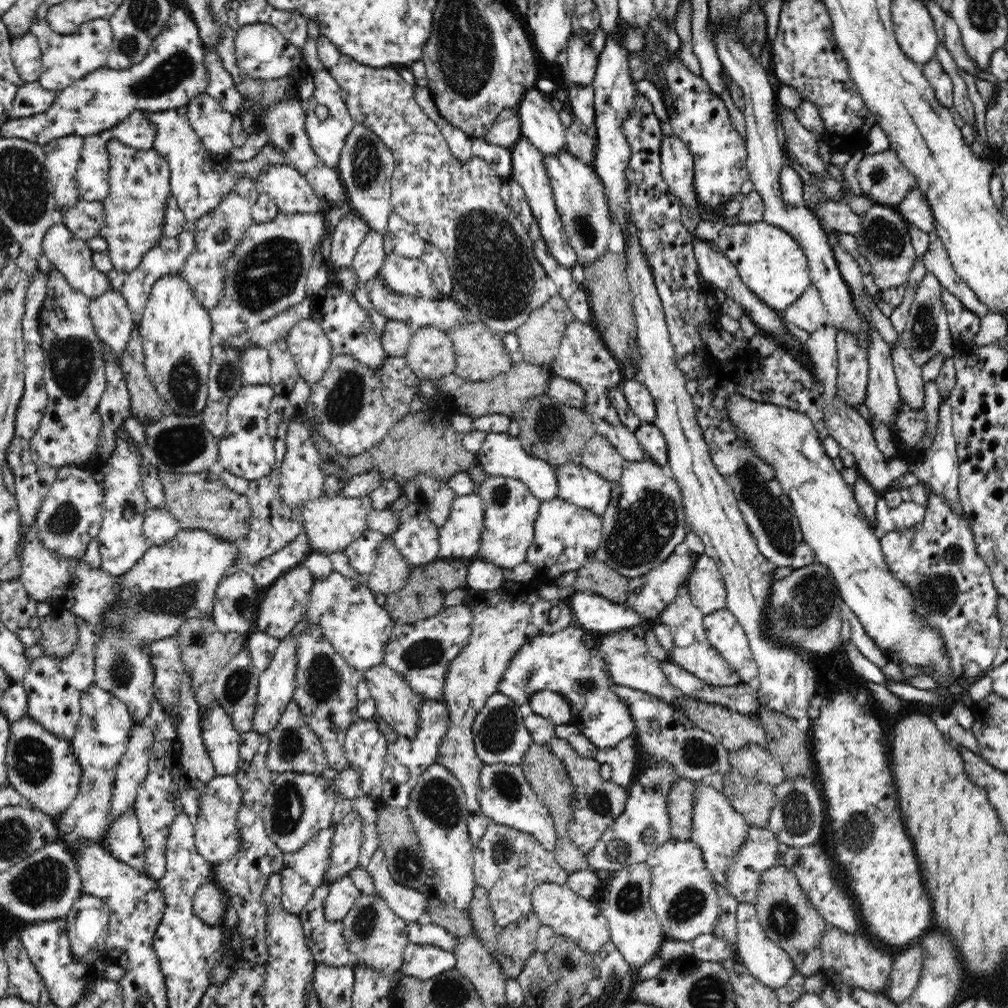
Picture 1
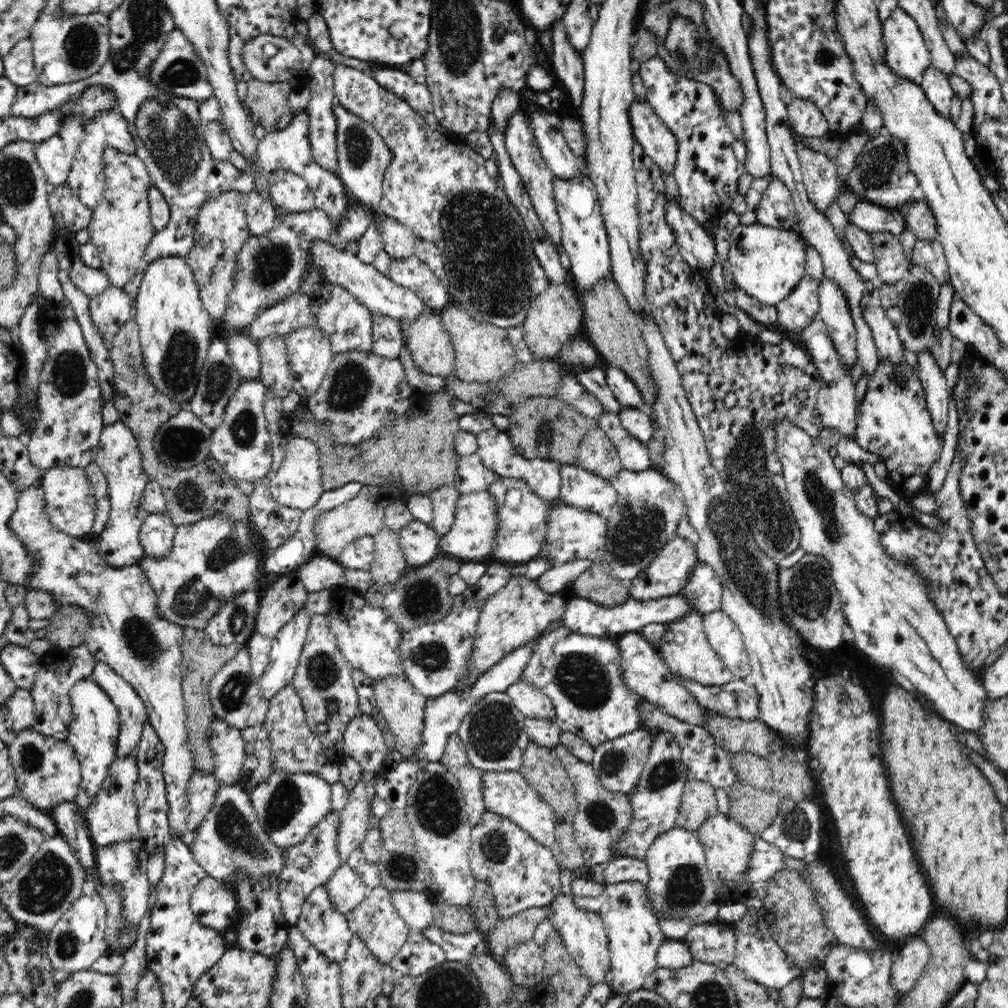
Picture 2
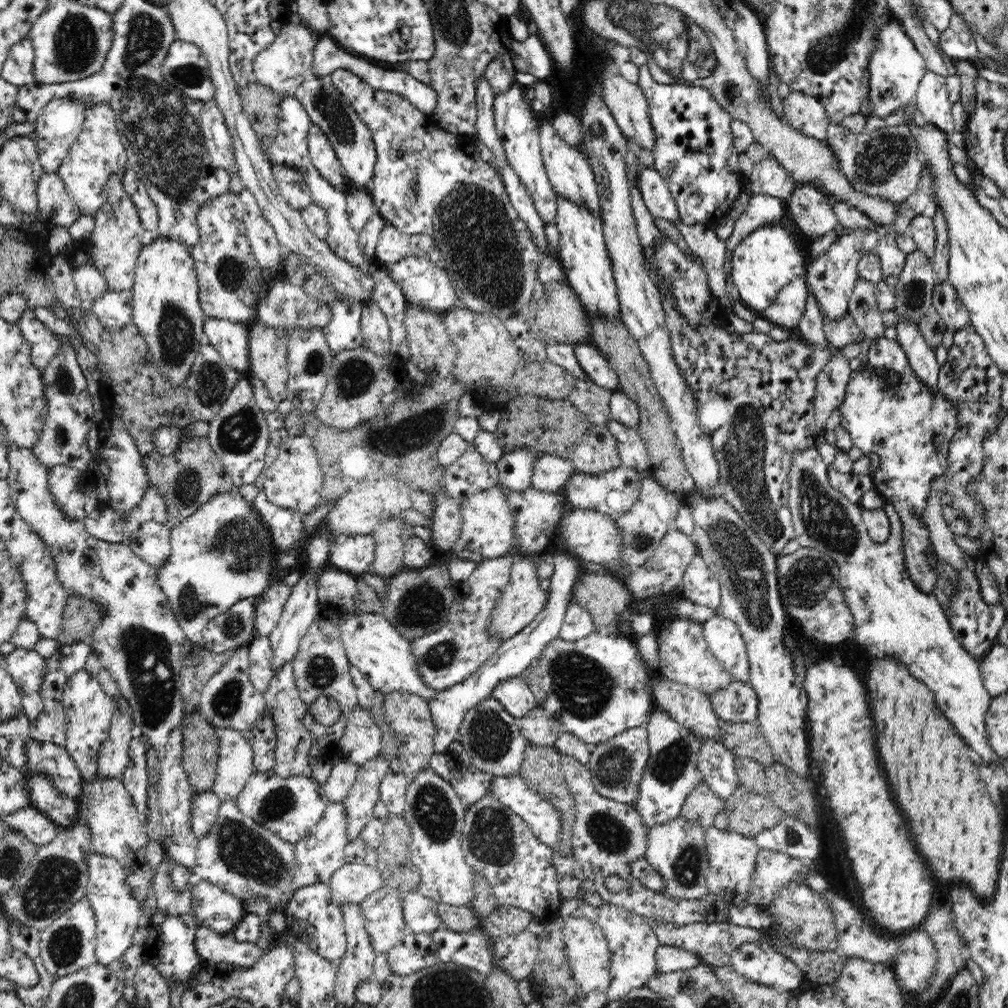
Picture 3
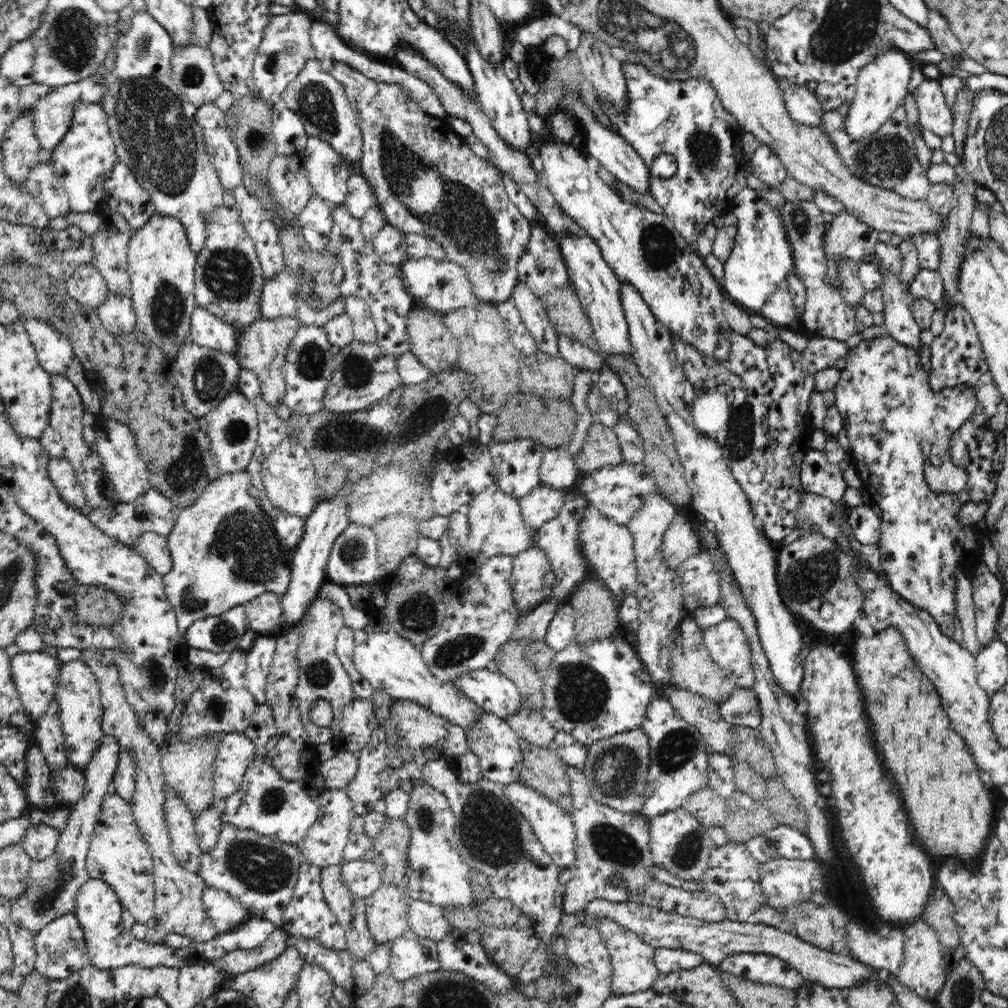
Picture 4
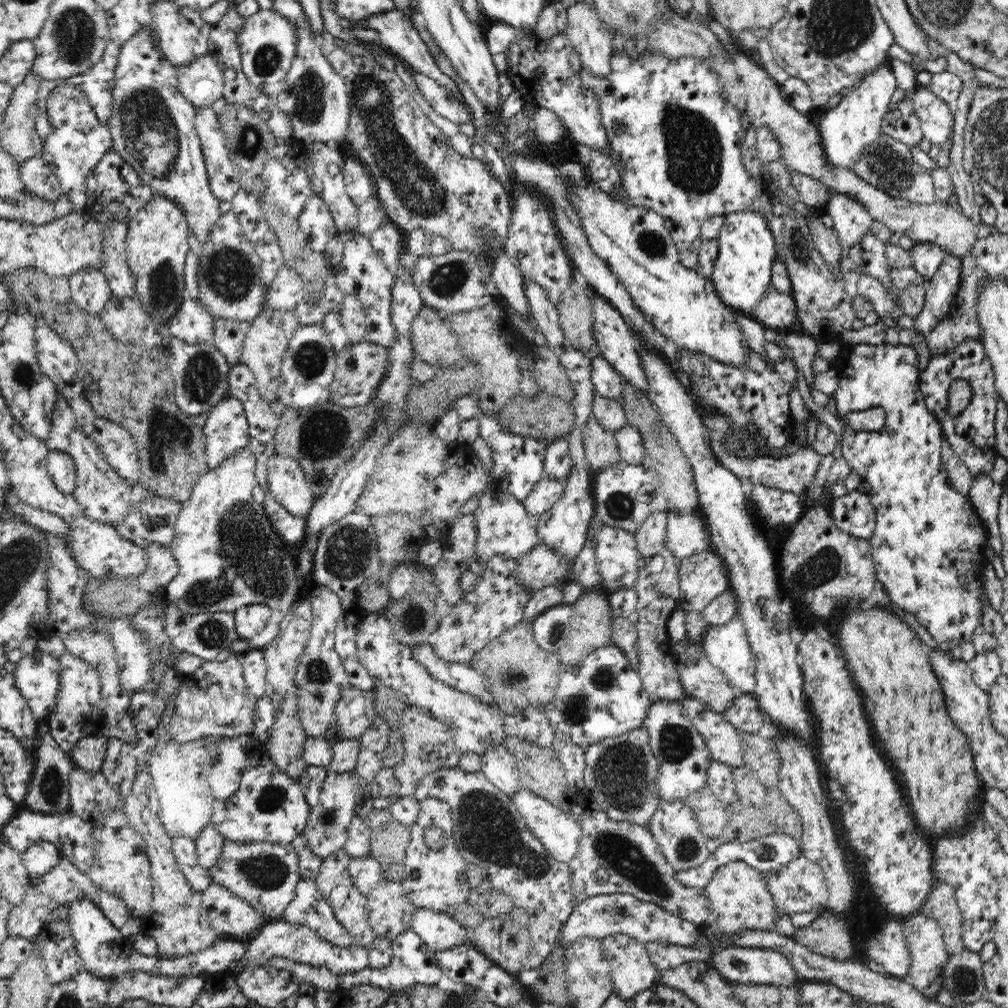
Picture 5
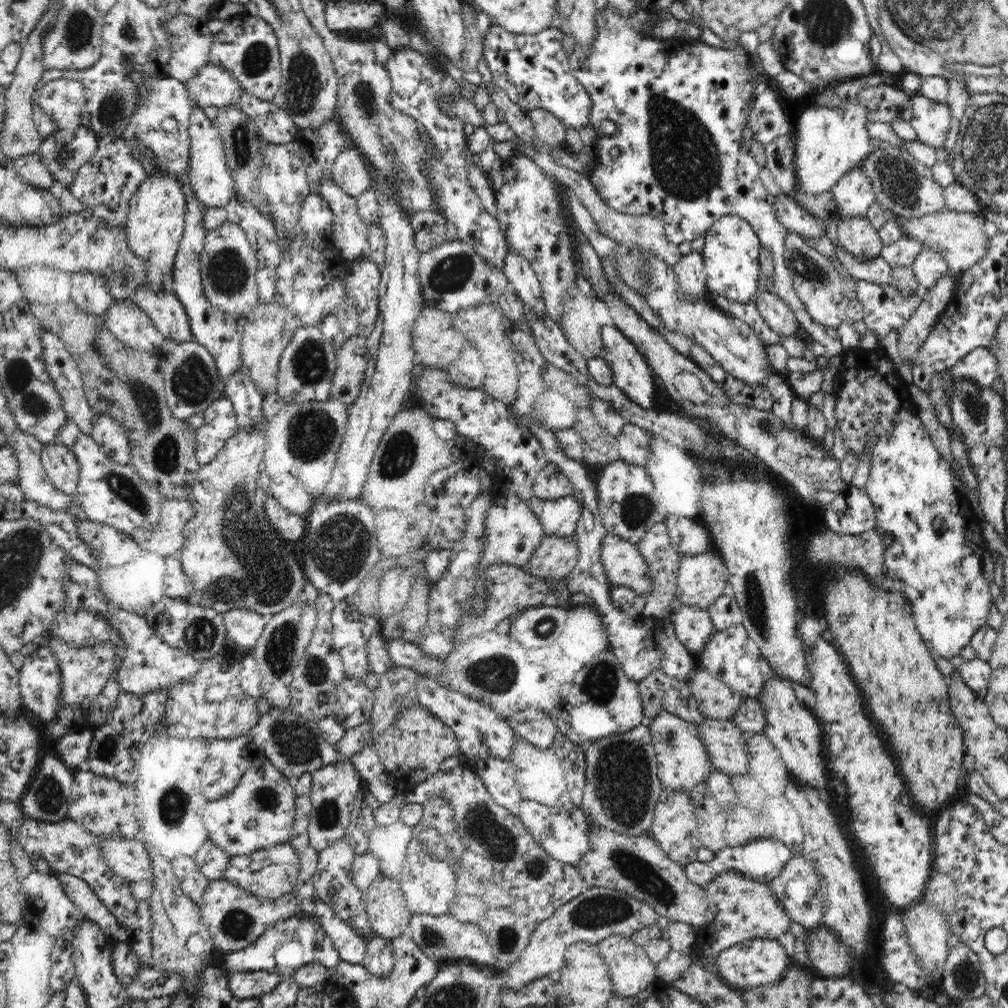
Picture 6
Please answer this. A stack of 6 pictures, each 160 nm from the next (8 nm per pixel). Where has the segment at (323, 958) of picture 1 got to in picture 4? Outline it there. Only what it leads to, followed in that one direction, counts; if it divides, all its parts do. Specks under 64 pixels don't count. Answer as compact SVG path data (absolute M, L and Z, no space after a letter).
M302 858L299 868L299 876L291 901L283 911L282 923L280 927L291 934L300 938L318 939L320 944L332 950L344 950L347 948L347 938L345 931L338 923L336 916L330 911L324 900L323 891L320 885L320 872L322 868L311 864Z

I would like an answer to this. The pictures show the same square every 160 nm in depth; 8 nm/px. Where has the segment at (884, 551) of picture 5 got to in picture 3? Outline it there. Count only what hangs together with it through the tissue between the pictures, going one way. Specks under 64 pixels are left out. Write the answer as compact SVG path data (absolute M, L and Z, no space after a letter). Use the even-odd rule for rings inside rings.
M876 338L868 348L867 358L868 366L863 370L854 370L846 385L845 396L839 407L842 418L841 426L849 433L853 446L859 448L862 454L877 454L880 458L880 465L878 469L870 472L870 479L874 484L873 488L885 499L889 499L888 502L892 504L900 517L902 553L904 553L904 565L906 565L910 581L914 583L916 589L924 594L934 595L933 592L937 587L942 587L947 591L945 585L938 585L940 581L945 582L941 576L942 570L938 568L941 559L932 549L930 531L926 526L923 514L927 508L932 476L943 474L948 468L949 445L959 428L958 405L950 401L940 390L932 392L918 379L904 349L896 339ZM881 371L896 373L899 382L896 385L887 384L887 378L879 374ZM936 434L941 434L944 439L944 444L938 452L934 448L933 437Z

